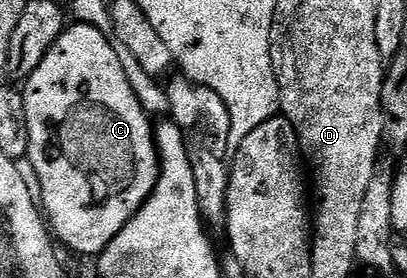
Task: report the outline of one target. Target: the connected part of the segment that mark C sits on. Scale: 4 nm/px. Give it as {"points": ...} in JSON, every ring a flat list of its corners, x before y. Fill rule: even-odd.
{"points":[[81,24,67,25,56,40,56,44,52,44,52,48,44,56,44,60,40,60,38,67,26,79,24,108,28,116,28,140,30,141,28,156,36,168,36,176,40,176,40,188,42,189,40,204,48,219,49,229,59,243,62,241,68,249,75,250,78,254,91,254,91,256,101,254,106,249,106,245,128,224,128,220,133,218,134,213,146,203,146,198,154,191,154,186,158,182,158,152,154,148,151,119,143,110,140,100,136,100,136,92,132,92,132,84,128,84,124,64,120,64,120,56,116,56,114,42,108,37,107,31]]}

